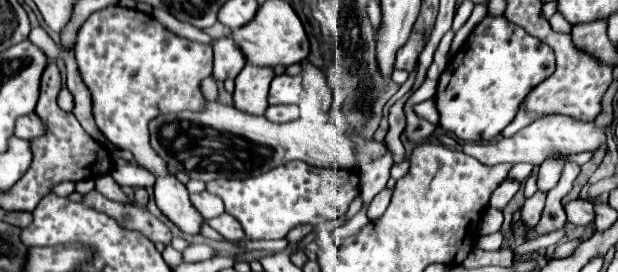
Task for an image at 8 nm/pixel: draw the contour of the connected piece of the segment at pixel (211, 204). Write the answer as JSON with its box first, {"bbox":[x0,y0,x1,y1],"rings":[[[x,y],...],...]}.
{"bbox":[190,192,224,218],"rings":[[[200,192],[200,194],[190,194],[190,200],[194,204],[194,208],[206,218],[216,218],[220,214],[224,214],[224,202],[222,198],[218,198],[216,194],[210,194],[210,192]]]}

